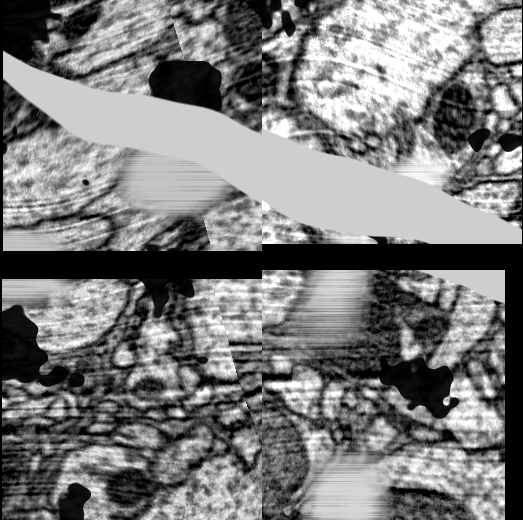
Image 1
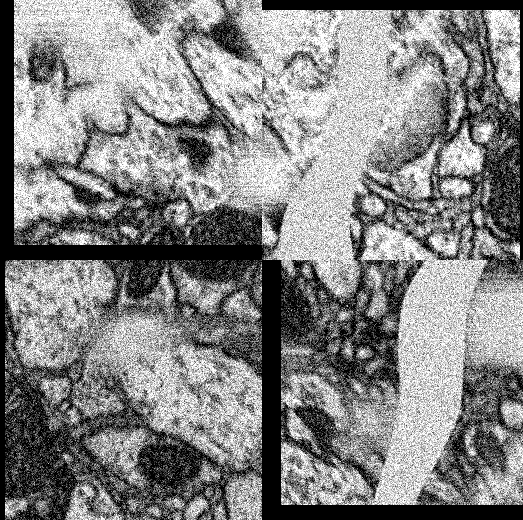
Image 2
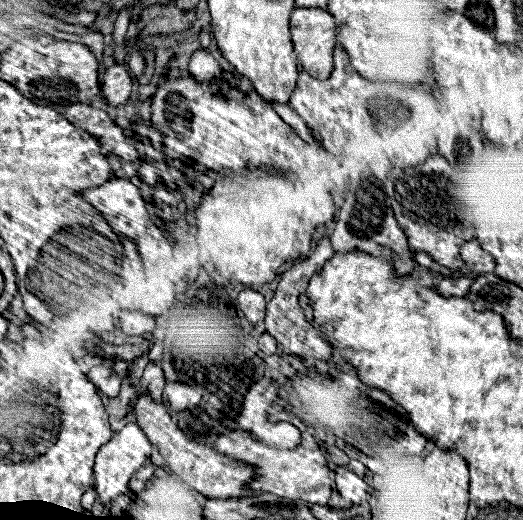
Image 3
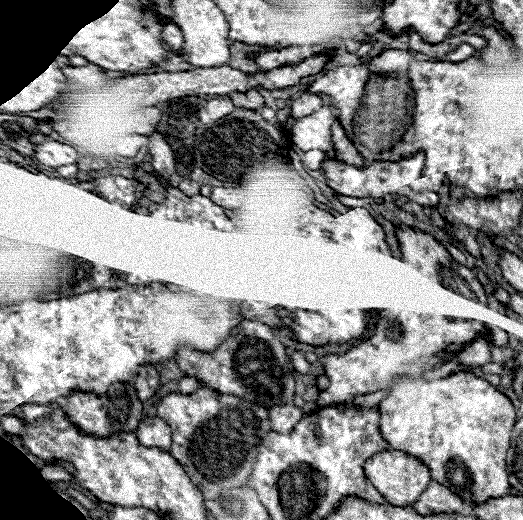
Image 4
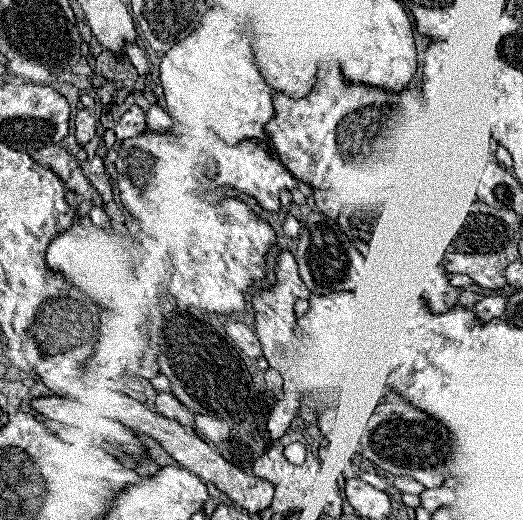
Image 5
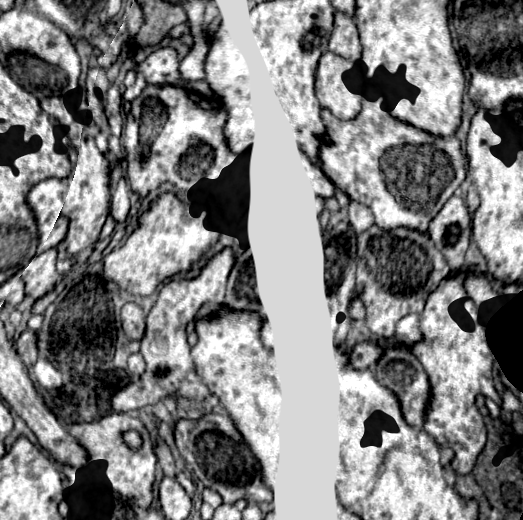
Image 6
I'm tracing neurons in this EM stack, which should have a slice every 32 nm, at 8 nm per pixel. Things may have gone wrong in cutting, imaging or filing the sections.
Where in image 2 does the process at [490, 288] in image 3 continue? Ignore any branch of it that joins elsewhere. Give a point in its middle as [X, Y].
[256, 342]

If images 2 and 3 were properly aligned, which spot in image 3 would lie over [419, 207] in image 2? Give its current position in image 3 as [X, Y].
[95, 337]

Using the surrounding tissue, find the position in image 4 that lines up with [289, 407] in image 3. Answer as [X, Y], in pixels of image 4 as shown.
[140, 166]

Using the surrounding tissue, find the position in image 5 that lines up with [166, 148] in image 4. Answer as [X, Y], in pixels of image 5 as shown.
[270, 428]

